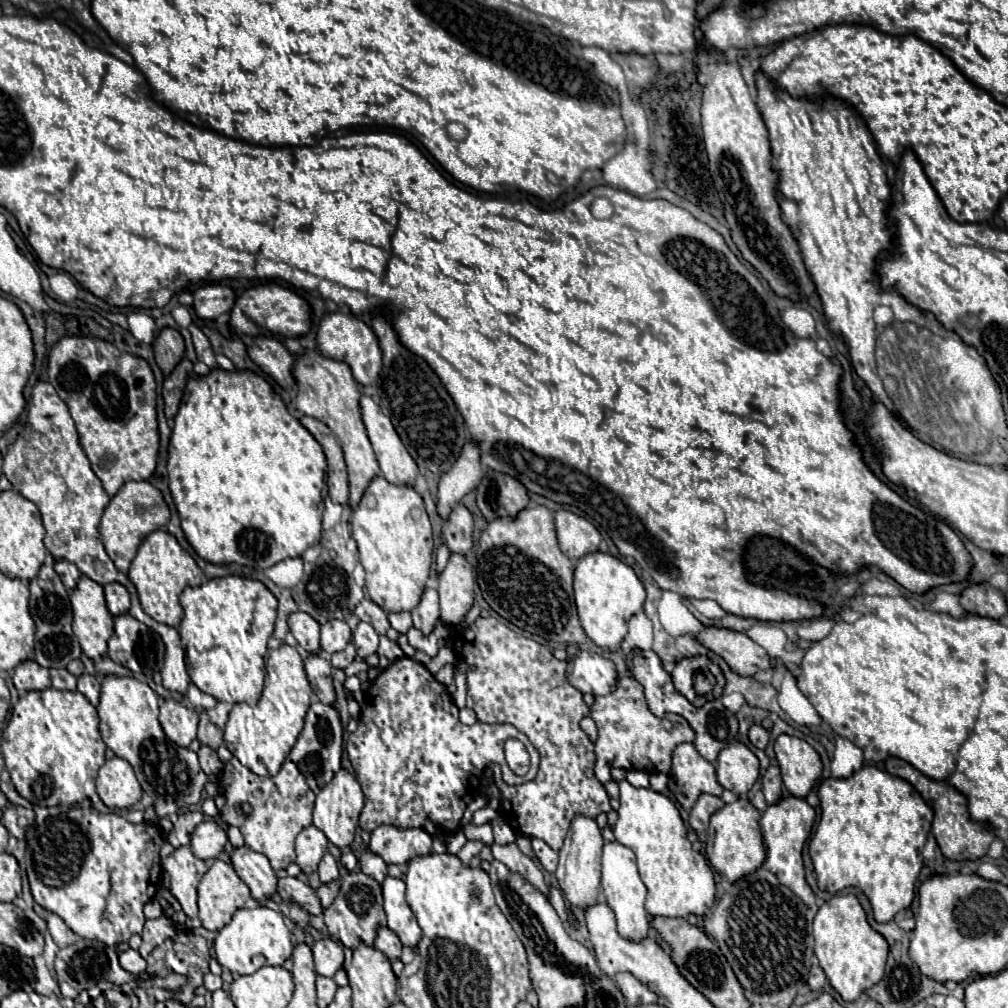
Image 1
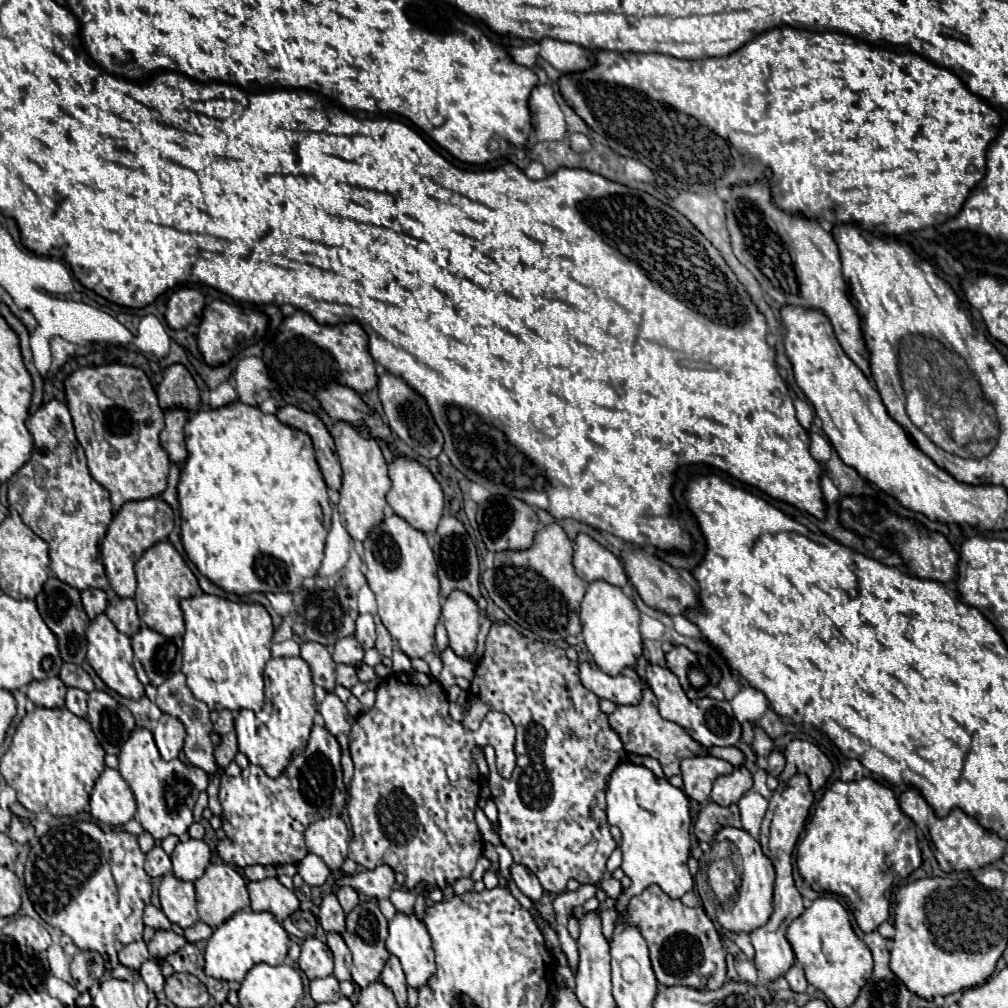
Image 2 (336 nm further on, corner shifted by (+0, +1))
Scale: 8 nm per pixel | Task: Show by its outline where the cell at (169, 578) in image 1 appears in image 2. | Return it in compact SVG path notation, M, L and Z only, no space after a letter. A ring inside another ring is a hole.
M162 540L148 548L142 558L134 566L136 578L138 578L138 590L136 590L136 606L138 616L144 620L144 624L168 638L182 636L184 634L184 614L180 610L180 600L200 594L200 586L184 558L178 554L178 550L168 542Z

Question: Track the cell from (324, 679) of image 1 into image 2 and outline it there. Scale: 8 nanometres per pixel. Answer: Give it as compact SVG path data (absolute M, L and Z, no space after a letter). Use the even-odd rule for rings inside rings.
M326 692L324 700L318 706L318 712L322 714L328 732L340 742L342 748L346 748L350 726L352 726L352 718L346 710L346 704L334 692Z

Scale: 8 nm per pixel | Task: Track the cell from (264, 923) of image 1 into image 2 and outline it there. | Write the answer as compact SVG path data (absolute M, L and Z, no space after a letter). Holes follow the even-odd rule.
M240 910L232 918L228 918L222 926L218 926L214 934L210 936L206 944L206 952L204 952L204 958L206 958L204 970L212 978L242 982L246 972L254 964L260 964L260 962L266 962L272 966L284 964L288 954L288 944L290 944L290 938L286 930L280 926L280 922L272 914Z

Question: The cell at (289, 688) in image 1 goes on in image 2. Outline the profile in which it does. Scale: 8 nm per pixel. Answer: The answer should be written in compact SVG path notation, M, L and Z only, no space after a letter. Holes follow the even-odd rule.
M300 656L292 658L270 658L264 670L264 686L266 686L266 704L254 716L252 710L240 710L234 726L238 736L238 750L246 754L251 764L256 764L270 776L278 778L286 764L304 752L310 728L314 724L316 714L316 698L314 684L310 676L308 664Z

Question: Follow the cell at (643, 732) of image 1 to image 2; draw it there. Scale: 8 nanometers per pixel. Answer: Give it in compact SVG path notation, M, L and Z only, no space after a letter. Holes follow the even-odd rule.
M644 686L642 690L642 700L634 706L618 706L610 716L608 716L610 728L620 736L626 754L640 754L640 756L652 756L660 762L666 778L680 774L680 760L688 758L688 756L700 756L700 754L712 754L716 758L722 758L726 762L730 762L732 766L742 766L744 764L744 754L742 750L738 750L736 746L726 746L726 748L710 748L704 750L704 746L700 746L680 724L664 720L658 714L658 706L656 706L656 696L652 694L652 690L648 686Z

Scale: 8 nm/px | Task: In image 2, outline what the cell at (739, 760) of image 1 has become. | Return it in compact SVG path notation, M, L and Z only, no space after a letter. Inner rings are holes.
M736 766L730 774L718 776L710 798L720 806L730 806L742 798L744 792L752 788L752 774L746 766Z

